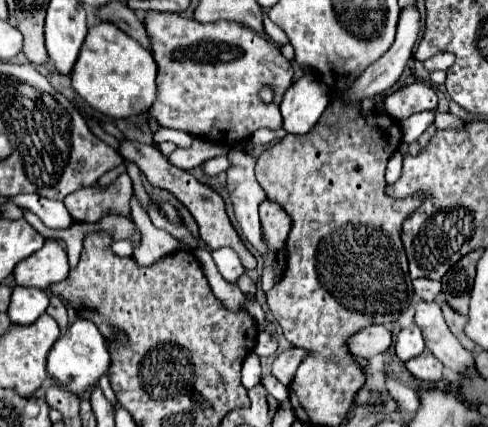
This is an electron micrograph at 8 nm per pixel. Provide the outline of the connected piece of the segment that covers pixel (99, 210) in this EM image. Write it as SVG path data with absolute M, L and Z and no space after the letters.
M123 173L107 189L101 191L97 185L79 189L67 195L63 203L67 211L75 217L75 221L97 223L101 221L101 217L109 213L125 215L127 219L131 219L131 207L129 207L131 197L133 197L131 179L127 173Z

